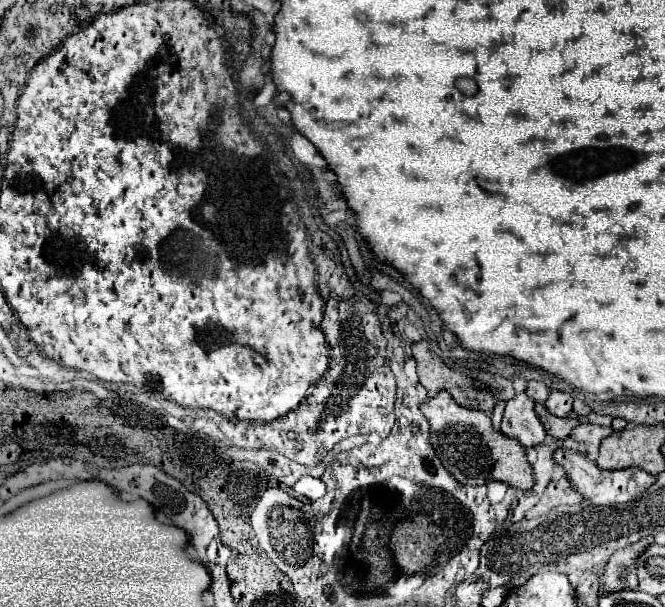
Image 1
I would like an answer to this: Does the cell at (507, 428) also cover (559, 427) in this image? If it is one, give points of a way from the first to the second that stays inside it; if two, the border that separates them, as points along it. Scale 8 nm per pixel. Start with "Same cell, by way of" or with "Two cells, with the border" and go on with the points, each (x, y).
Two cells, with the border (535, 403), (536, 414), (538, 415), (540, 422), (542, 422), (542, 424), (544, 425), (544, 428), (546, 429), (548, 435)

